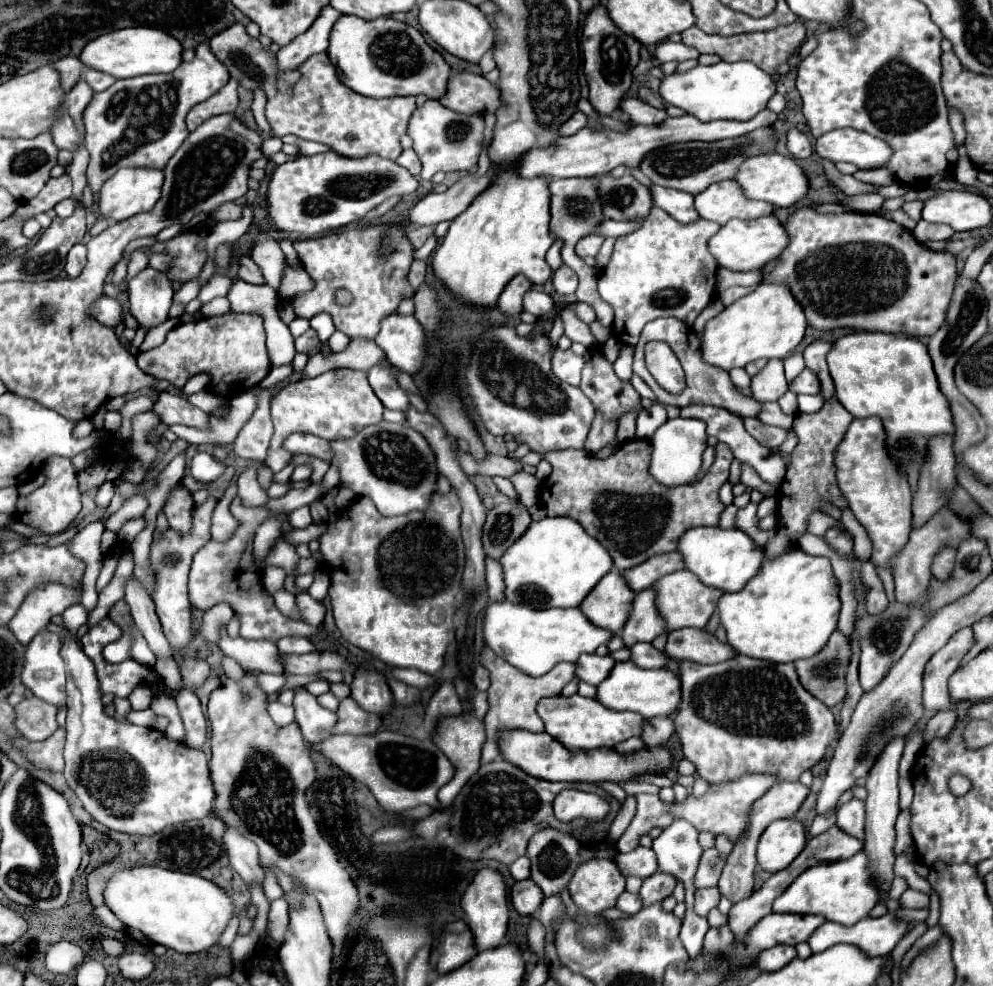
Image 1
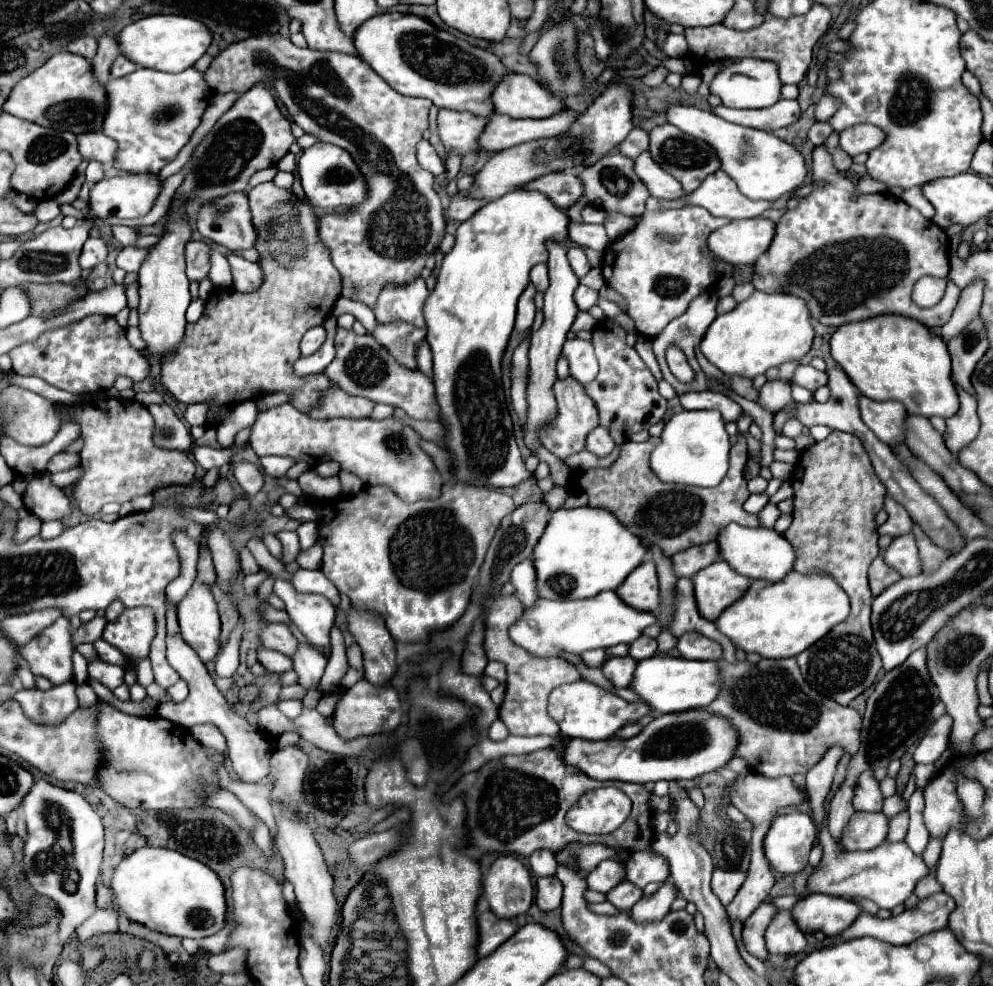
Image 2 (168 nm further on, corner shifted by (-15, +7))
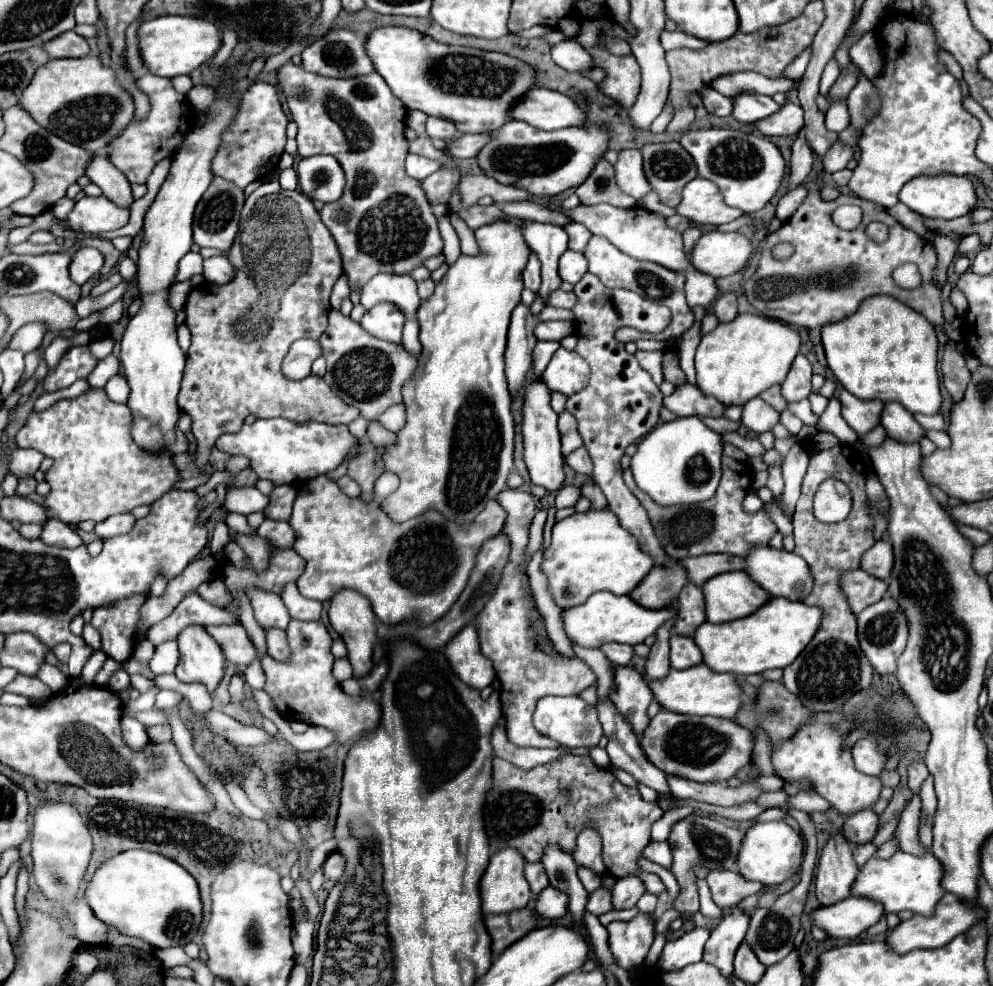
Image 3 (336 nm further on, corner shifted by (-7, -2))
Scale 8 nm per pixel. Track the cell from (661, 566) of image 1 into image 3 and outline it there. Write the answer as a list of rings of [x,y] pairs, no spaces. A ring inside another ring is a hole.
[[[728,554],[688,556],[688,560],[680,560],[680,564],[688,570],[688,578],[696,586],[704,586],[712,576],[746,568],[744,560],[740,560],[738,556],[728,556]]]

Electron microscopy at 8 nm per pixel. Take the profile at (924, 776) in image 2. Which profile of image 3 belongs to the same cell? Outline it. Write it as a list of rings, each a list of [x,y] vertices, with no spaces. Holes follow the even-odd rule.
[[[914,796],[906,804],[902,818],[892,836],[898,842],[898,850],[908,850],[910,854],[916,854],[916,856],[926,852],[918,842],[918,824],[920,824],[920,796]]]

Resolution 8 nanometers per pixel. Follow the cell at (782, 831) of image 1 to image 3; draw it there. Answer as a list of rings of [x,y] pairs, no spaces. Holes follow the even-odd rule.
[[[756,822],[744,832],[744,842],[740,844],[740,852],[736,858],[738,872],[746,880],[756,880],[762,882],[764,886],[768,884],[782,884],[790,880],[802,864],[802,854],[804,854],[804,842],[798,832],[794,832],[786,822]]]

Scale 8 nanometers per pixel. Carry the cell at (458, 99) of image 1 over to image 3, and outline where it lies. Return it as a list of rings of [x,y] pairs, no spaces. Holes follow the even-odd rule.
[[[532,88],[510,110],[510,118],[526,120],[540,130],[572,128],[586,122],[584,110],[570,96],[546,88]]]

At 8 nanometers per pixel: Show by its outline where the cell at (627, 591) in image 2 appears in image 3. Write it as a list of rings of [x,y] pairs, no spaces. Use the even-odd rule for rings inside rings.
[[[676,562],[668,566],[654,566],[654,570],[630,592],[630,598],[642,604],[644,608],[664,608],[678,600],[680,590],[688,582],[688,574]]]

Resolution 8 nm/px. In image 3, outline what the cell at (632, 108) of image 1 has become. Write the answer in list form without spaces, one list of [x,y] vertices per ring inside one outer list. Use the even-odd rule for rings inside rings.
[[[710,128],[688,130],[680,144],[696,160],[698,174],[706,180],[712,180],[720,188],[724,202],[732,208],[740,208],[744,214],[752,214],[764,208],[764,204],[778,192],[782,184],[786,162],[780,150],[766,138],[758,138],[742,130]]]

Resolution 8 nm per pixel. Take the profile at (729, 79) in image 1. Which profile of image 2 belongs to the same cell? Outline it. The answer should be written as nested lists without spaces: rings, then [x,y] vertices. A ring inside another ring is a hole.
[[[738,59],[732,63],[732,67],[726,67],[724,71],[716,73],[712,83],[708,85],[710,95],[720,97],[722,105],[734,107],[734,109],[764,109],[774,105],[780,99],[780,77],[776,75],[776,65],[760,59]]]

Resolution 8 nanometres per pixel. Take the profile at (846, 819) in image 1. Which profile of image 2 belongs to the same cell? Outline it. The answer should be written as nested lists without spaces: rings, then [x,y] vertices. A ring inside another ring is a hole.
[[[872,771],[862,773],[854,787],[854,809],[868,811],[868,813],[880,813],[882,801],[884,801],[884,797],[878,789],[878,781],[874,779]]]

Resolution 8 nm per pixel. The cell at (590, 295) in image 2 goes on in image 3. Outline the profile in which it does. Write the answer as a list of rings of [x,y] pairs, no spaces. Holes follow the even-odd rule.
[[[556,290],[556,292],[552,292],[552,296],[548,296],[546,304],[554,306],[554,308],[572,308],[576,304],[576,296],[574,296],[574,292]]]

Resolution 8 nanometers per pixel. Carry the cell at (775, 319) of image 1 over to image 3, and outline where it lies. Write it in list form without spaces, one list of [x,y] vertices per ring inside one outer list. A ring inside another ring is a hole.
[[[738,314],[732,322],[718,324],[712,332],[702,336],[702,342],[696,350],[696,384],[704,396],[714,396],[724,406],[744,406],[760,392],[784,382],[784,376],[788,374],[788,368],[798,354],[798,348],[800,336],[786,324],[758,314]]]

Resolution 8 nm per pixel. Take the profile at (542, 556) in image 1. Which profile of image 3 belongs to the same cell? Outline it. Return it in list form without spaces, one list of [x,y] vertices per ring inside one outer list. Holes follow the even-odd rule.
[[[590,508],[588,512],[582,512],[582,514],[574,512],[572,516],[554,524],[552,544],[544,552],[542,568],[550,580],[550,590],[552,590],[556,604],[568,610],[568,608],[584,604],[594,592],[600,592],[600,590],[608,590],[612,594],[630,594],[638,586],[638,582],[644,580],[644,576],[654,568],[654,560],[652,556],[644,554],[638,540],[620,526],[618,516],[614,512],[610,512],[608,508],[604,510]]]

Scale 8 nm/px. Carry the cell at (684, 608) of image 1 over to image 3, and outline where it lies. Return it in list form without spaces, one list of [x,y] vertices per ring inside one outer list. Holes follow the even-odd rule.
[[[724,572],[704,586],[706,616],[710,622],[730,622],[756,612],[770,594],[758,586],[746,572]]]

